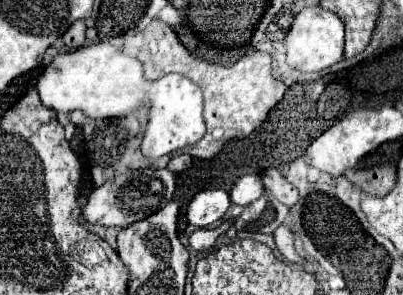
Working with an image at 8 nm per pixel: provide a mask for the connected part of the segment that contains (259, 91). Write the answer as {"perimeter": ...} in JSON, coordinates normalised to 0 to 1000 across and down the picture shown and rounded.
{"perimeter":[[[377,71],[357,105],[323,125],[308,146],[308,173],[357,180],[342,207],[357,220],[357,254],[367,268],[392,268],[412,247],[452,247],[471,261],[481,281],[501,295],[506,336],[506,397],[511,397],[511,458],[486,492],[457,498],[447,519],[467,519],[491,539],[521,539],[571,478],[605,471],[625,444],[635,444],[665,397],[665,376],[700,336],[710,295],[695,268],[675,254],[675,200],[655,173],[635,173],[630,186],[610,186],[581,220],[561,227],[546,214],[506,207],[476,186],[442,132],[442,112],[407,71]]]}

